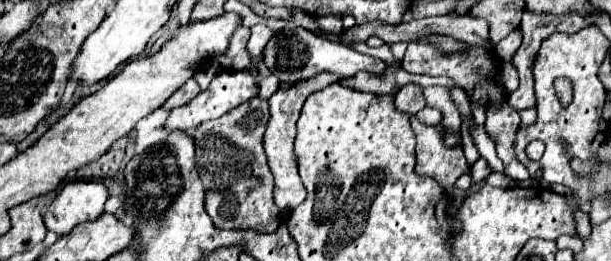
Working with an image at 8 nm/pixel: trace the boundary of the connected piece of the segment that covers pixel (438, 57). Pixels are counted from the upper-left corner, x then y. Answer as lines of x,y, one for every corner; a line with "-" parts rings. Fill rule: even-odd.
408,42
408,50
406,50
406,56
402,60
402,68
406,72
412,72
412,74
446,76
446,78
454,80
454,84
466,92
470,104
484,106
484,110
486,110
484,128
486,128
488,136
492,138
492,142
496,144
498,158
506,166
506,176
516,180
516,182
530,180
530,174
528,174
526,166
516,158
516,152
514,152
514,140
516,140
516,132
518,132
518,126
520,126
520,116
508,104
508,94
506,94
502,74
500,74
502,60
494,52
486,50
484,46
468,46
468,48
460,50
460,52
444,54
432,42

